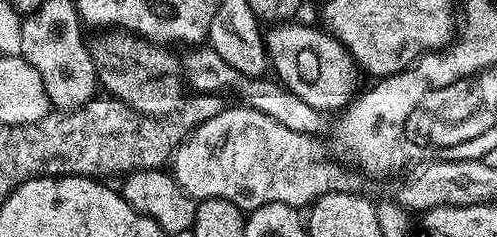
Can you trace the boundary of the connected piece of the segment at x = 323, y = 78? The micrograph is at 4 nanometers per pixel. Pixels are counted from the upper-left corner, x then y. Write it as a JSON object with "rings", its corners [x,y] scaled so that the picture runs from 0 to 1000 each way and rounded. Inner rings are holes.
{"rings":[[[598,97],[551,101],[531,139],[533,219],[541,232],[547,300],[557,300],[555,333],[598,397],[610,430],[618,430],[620,447],[638,456],[648,481],[662,481],[668,456],[692,460],[718,388],[714,380],[722,291],[710,266],[710,236],[678,165],[664,152],[660,131],[648,127],[644,114],[640,114],[642,122],[620,118],[614,101]]]}

